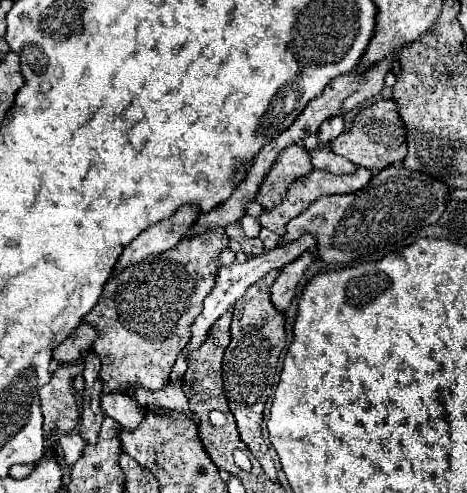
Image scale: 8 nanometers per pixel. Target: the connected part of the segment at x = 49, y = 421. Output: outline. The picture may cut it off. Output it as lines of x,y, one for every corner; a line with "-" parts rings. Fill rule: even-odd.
81,364
59,366
53,372
49,384
45,384
39,390
43,418
45,418
45,424
43,424
45,434
51,434
55,430
69,434
77,428
79,406
73,394
73,378
79,372
83,372

